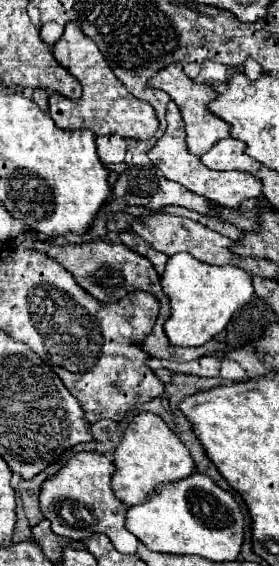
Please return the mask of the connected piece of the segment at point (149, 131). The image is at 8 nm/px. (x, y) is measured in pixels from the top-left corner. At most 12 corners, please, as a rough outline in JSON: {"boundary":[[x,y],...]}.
{"boundary":[[66,24],[52,52],[82,84],[50,96],[58,128],[148,140],[158,118],[112,74],[98,46]]}

